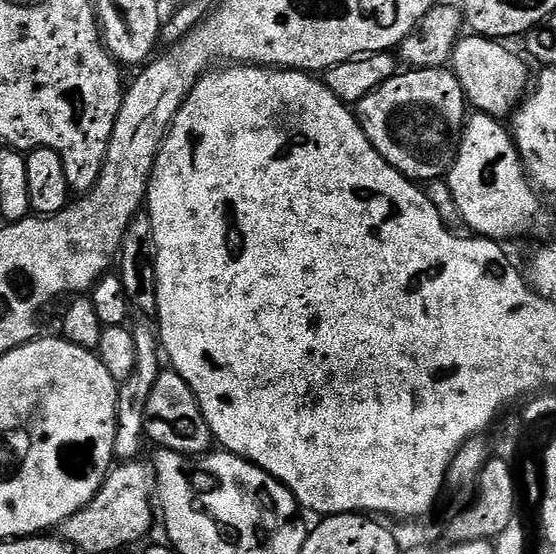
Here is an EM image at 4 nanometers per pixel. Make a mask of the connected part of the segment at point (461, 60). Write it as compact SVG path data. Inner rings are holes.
M467 34L455 46L449 63L467 97L468 105L478 113L493 115L500 120L514 113L525 96L531 78L526 64L505 46L508 45L498 39Z

